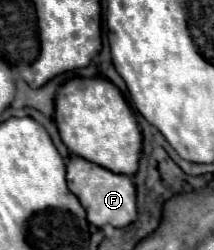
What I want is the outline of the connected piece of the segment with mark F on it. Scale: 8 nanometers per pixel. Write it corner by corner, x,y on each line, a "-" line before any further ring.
71,156
69,164
67,164
67,184
69,184
69,190
83,204
83,208
87,212
87,220
97,228
101,228
105,224
129,226
137,216
135,186
133,186
133,180
125,174
115,174
115,172
101,168
93,162
87,162
79,156

